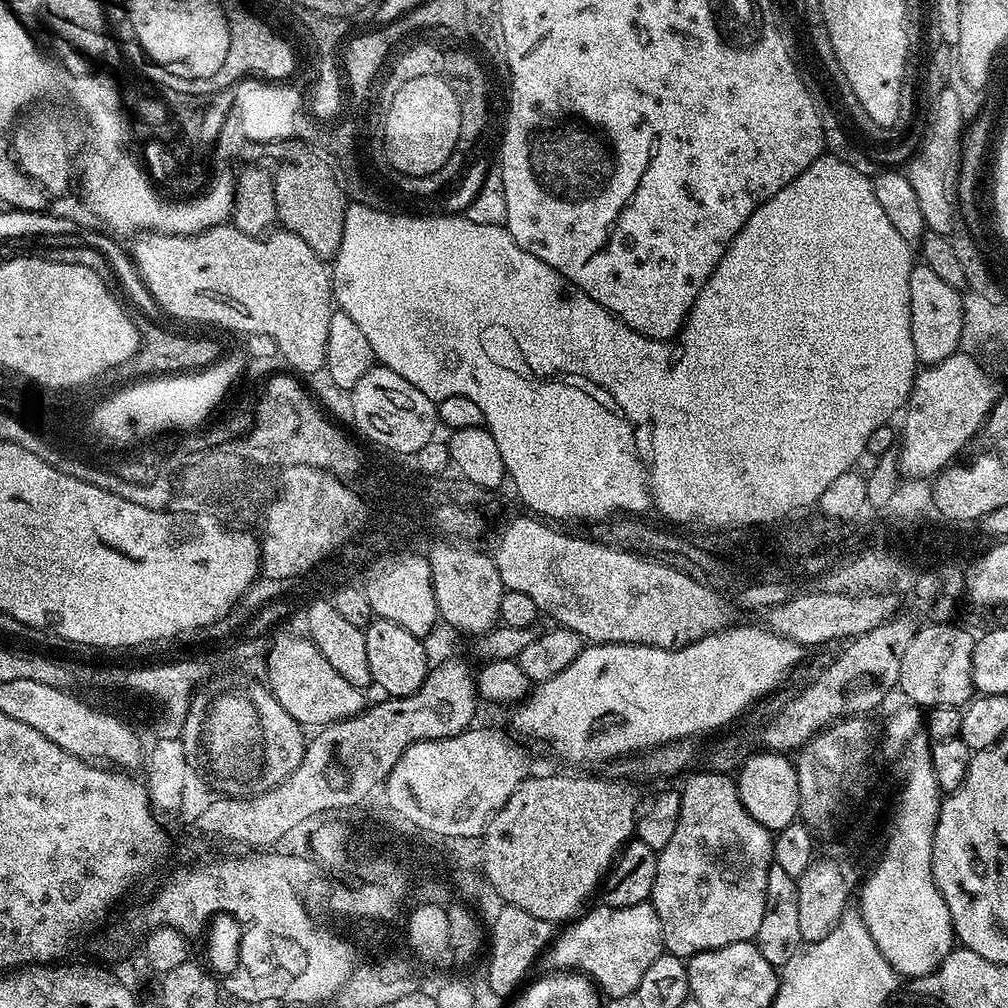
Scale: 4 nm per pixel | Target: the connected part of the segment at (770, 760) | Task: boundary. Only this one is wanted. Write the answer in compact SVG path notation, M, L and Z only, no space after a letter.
M756 750L749 760L747 757L741 763L734 779L742 806L746 806L754 822L762 822L762 826L766 826L773 834L781 832L786 826L797 823L800 814L798 774L795 763L785 753Z

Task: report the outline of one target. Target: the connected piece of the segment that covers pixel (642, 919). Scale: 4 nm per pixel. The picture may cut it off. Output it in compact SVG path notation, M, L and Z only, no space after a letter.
M651 902L625 908L599 907L565 927L568 929L553 942L548 960L553 969L575 970L587 976L603 995L631 997L642 982L642 974L664 952L662 922Z

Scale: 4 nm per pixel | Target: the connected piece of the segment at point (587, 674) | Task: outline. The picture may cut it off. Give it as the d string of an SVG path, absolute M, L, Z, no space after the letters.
M737 623L731 628L724 628L721 632L710 634L701 640L687 644L685 648L655 648L645 644L593 644L581 647L578 658L570 662L554 678L539 681L531 689L530 695L523 702L515 705L516 713L512 716L512 724L524 736L532 740L542 740L556 756L561 756L568 764L604 764L619 760L625 756L646 752L650 748L657 748L660 744L672 744L675 740L687 740L696 737L698 732L712 732L715 728L724 728L731 720L736 720L751 704L759 702L763 696L768 696L792 671L796 663L804 656L805 649L789 636L782 636L779 632L767 627L759 628L756 624Z

